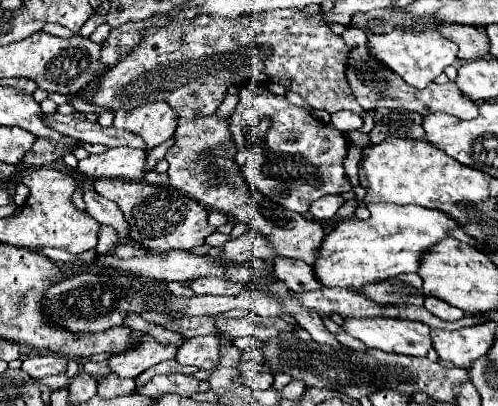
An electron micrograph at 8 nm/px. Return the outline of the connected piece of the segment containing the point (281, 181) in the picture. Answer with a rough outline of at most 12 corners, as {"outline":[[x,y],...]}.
{"outline":[[244,86],[230,116],[252,192],[306,214],[352,190],[342,132]]}

